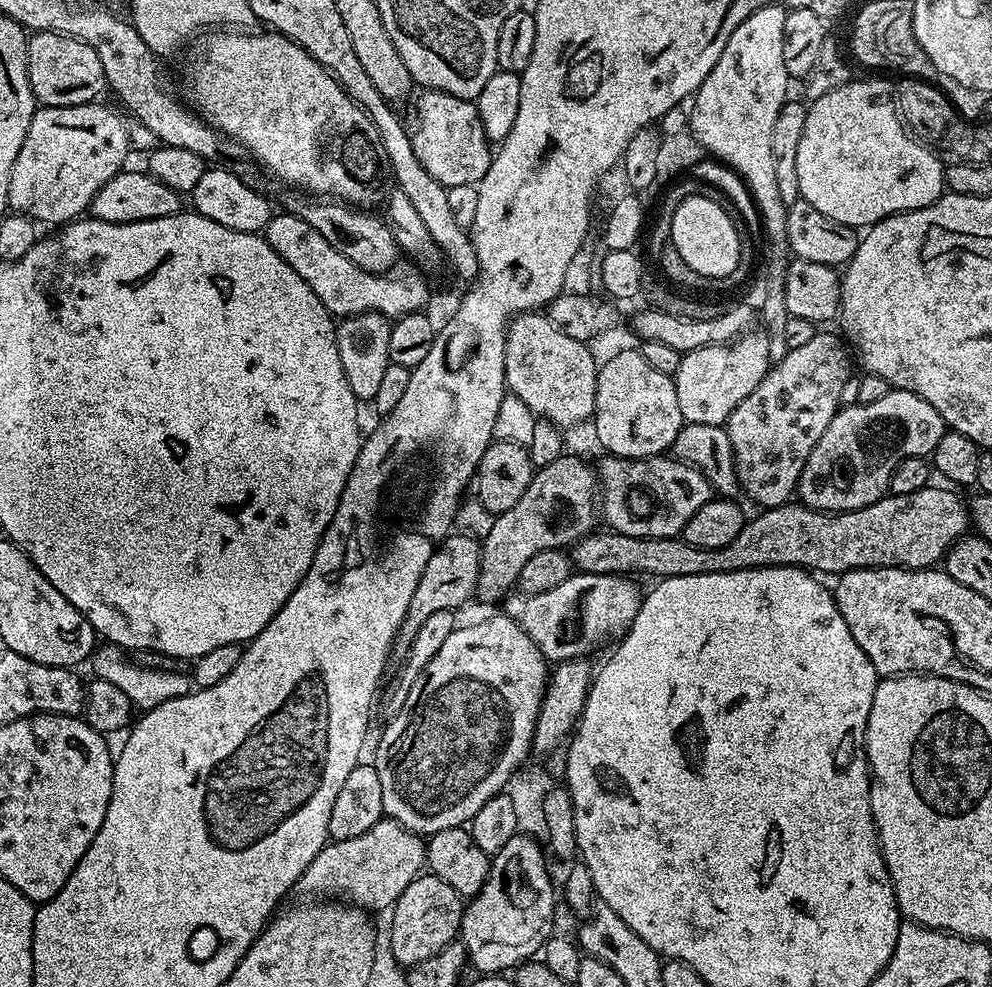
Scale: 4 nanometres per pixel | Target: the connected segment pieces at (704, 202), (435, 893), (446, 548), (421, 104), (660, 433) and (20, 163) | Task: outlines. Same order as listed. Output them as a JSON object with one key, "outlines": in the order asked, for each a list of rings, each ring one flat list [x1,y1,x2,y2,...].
{"outlines":[[[690,196,674,210,670,219,672,235,670,241,692,270,710,279,728,277,738,266,739,240,734,223,726,214,722,204,707,198]],[[431,874,417,876,414,882,410,882,410,886,406,886,406,890,402,890,402,898,398,898,395,904,394,957,403,966,411,966,418,962,426,962,426,958,434,958,438,950,442,950,457,939,465,907,465,901,456,893,454,886,442,882,442,878]],[[465,531,449,534,436,545,434,554,430,554,430,562,426,562,426,570,422,570,422,578,418,578,418,587,414,590,414,598,410,598,410,606,406,608,406,618,396,635,394,652,397,657,404,657,414,642,414,634,418,634,422,622,430,618,438,610,460,610,471,596,475,597,480,583,481,541]],[[423,91,416,104,416,128,412,130,412,145,426,172,449,190,462,186,475,187,492,165,494,152,480,115,471,101,440,92]],[[635,347,624,348,621,352,614,353,605,364,603,361,599,365,596,374,595,424,596,440,609,456,637,460,667,453,685,425,682,409,678,406,675,379,662,374,662,370,654,370,654,366,650,366,650,362,646,362,646,358]],[[100,103,41,107,34,113,30,130,26,130,26,142,22,142,22,150,18,150,18,158,14,161,14,170,10,170,8,206,13,213,31,216,41,225,63,226,83,217,92,207,94,194,98,194,98,190,102,190,110,178,122,171,124,159,130,153,129,125,124,124,123,118,114,109]]]}

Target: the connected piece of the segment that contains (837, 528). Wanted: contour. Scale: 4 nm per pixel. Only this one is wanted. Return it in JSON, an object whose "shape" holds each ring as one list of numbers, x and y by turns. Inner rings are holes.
{"shape":[[929,486,922,490,914,490,914,494,906,494,905,496,893,496,885,494,878,502,874,502,870,506,862,506,858,510,850,510,849,512,819,512,817,508,807,508,799,502,789,502,778,506,777,508,765,508,757,511,757,516,745,519,742,530,738,530,738,535,734,537,734,542,726,542,726,546,721,548,699,548,698,546,690,546,682,538,671,536,670,538,634,538,633,536,624,536,621,532,613,532,611,530,593,530,588,535,577,540,571,545,570,555,573,565,579,571,589,572,590,574,636,574,632,572,641,572,644,576,656,576,652,578,663,578,665,576,689,576,690,574,718,574,719,572,733,572,734,570,746,570,747,568,803,568,811,570,813,573,821,574,820,572,833,572,839,574,849,572,850,570,858,570,859,568,931,568,939,565,944,557,948,555,948,551,952,549,952,545,965,535,970,528,970,508,967,503,960,501,959,491,953,490,951,487,943,486,944,488,935,488]]}

